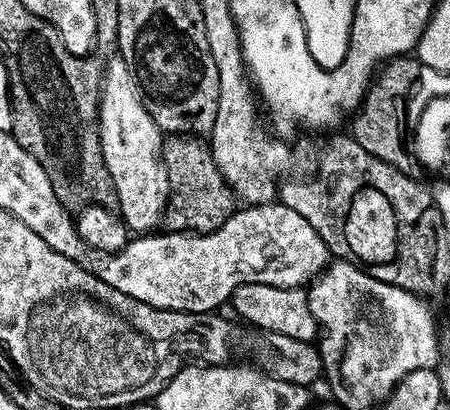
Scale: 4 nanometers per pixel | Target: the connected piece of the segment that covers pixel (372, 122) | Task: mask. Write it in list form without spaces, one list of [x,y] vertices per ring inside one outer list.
[[[409,54],[384,61],[366,89],[361,107],[351,116],[353,140],[359,142],[367,154],[375,154],[375,158],[387,162],[387,166],[395,166],[395,170],[414,178],[422,175],[423,168],[414,153],[408,147],[405,149],[405,132],[397,125],[397,100],[404,101],[414,91],[421,67],[421,61]]]

